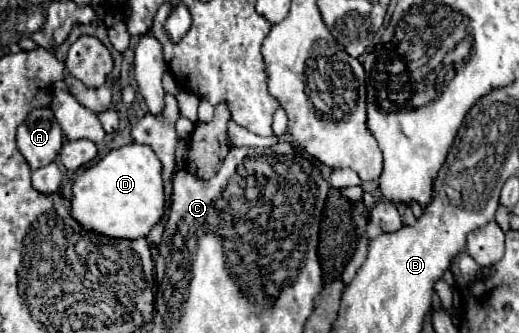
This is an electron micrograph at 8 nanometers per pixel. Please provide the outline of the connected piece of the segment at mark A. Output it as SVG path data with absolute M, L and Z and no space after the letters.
M33 109L17 129L17 147L31 169L39 169L55 161L63 145L63 133L51 109Z

